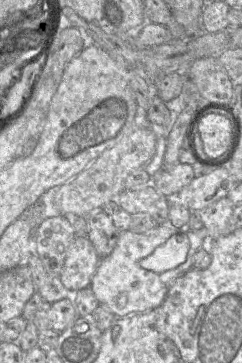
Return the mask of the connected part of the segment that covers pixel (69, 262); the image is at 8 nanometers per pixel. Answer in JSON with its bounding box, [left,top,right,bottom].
[59,236,101,290]

